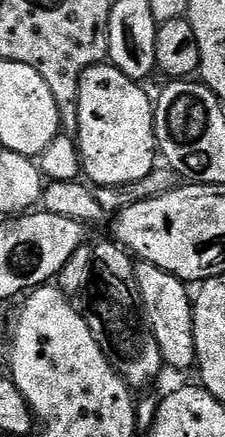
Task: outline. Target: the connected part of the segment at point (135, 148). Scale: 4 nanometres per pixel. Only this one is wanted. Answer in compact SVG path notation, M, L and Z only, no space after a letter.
M111 62L86 69L78 85L78 121L74 138L80 146L83 178L97 188L121 187L130 181L142 181L158 166L154 99L143 91L137 80L126 77Z

